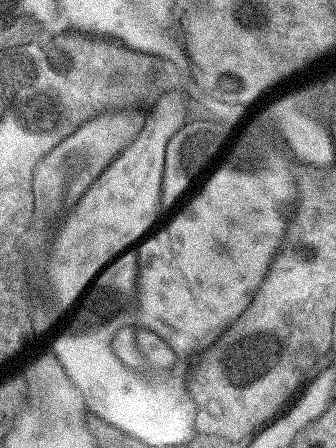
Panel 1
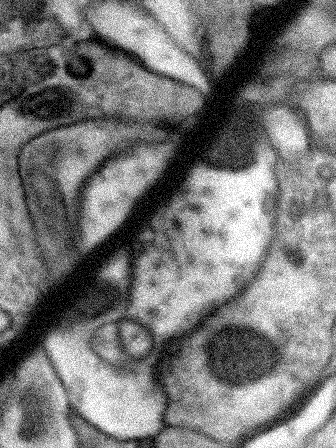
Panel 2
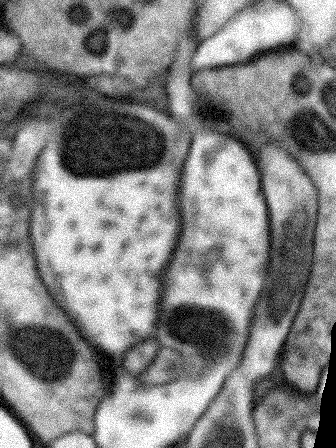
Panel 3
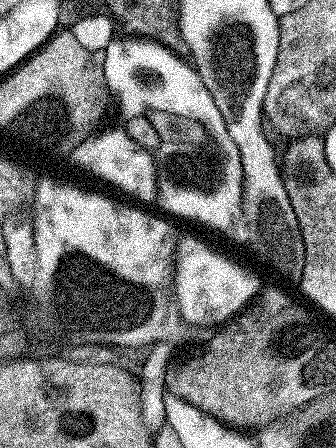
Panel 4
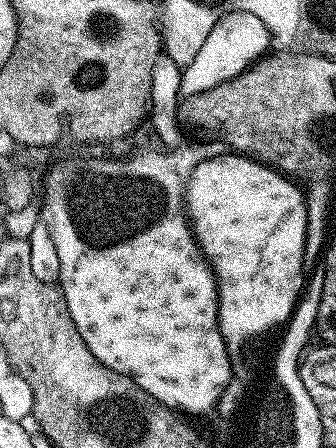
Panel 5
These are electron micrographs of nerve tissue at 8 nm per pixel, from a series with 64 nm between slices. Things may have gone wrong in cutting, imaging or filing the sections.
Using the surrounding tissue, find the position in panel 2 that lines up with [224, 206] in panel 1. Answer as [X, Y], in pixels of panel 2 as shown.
[224, 201]

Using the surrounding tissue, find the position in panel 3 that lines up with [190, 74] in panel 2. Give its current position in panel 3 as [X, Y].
[206, 56]

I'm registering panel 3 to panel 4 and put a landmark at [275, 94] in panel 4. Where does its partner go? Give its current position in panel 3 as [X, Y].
[264, 419]

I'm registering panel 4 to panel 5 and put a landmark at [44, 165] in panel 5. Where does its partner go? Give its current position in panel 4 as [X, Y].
[24, 335]

